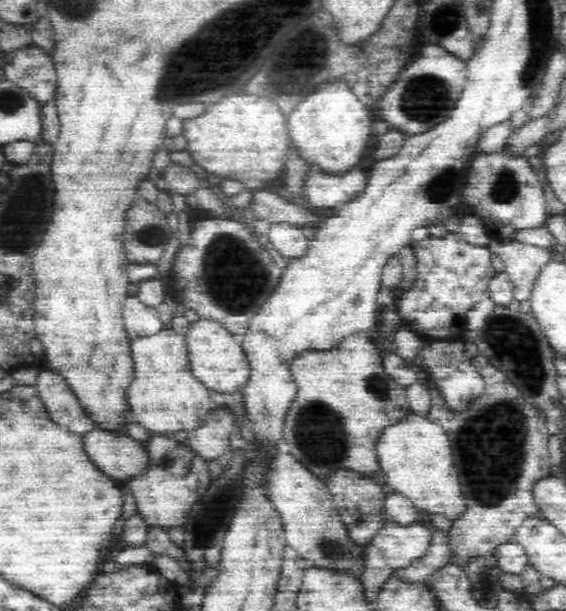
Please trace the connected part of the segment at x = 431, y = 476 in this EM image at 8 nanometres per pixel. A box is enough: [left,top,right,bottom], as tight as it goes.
[374,412,465,520]

